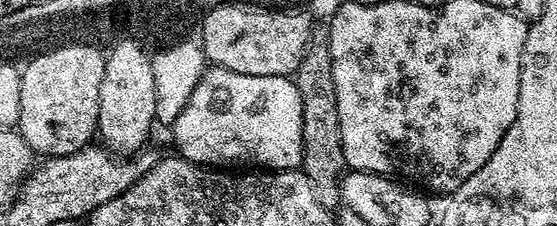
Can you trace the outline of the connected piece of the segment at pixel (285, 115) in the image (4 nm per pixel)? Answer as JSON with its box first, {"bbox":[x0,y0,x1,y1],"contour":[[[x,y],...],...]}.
{"bbox":[170,66,302,171],"contour":[[[209,66],[170,132],[180,150],[179,158],[192,163],[208,159],[204,165],[208,169],[258,165],[266,171],[286,171],[297,170],[302,164],[302,101],[289,76],[257,77]]]}

